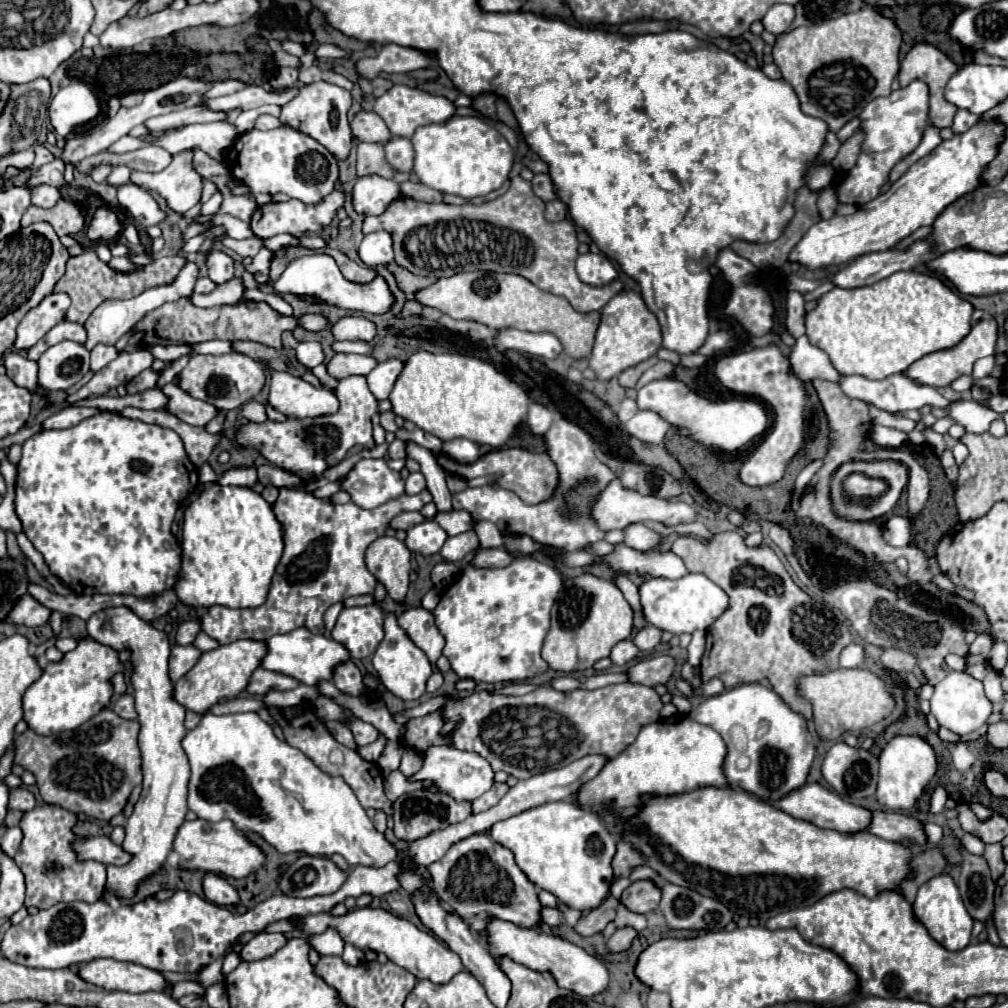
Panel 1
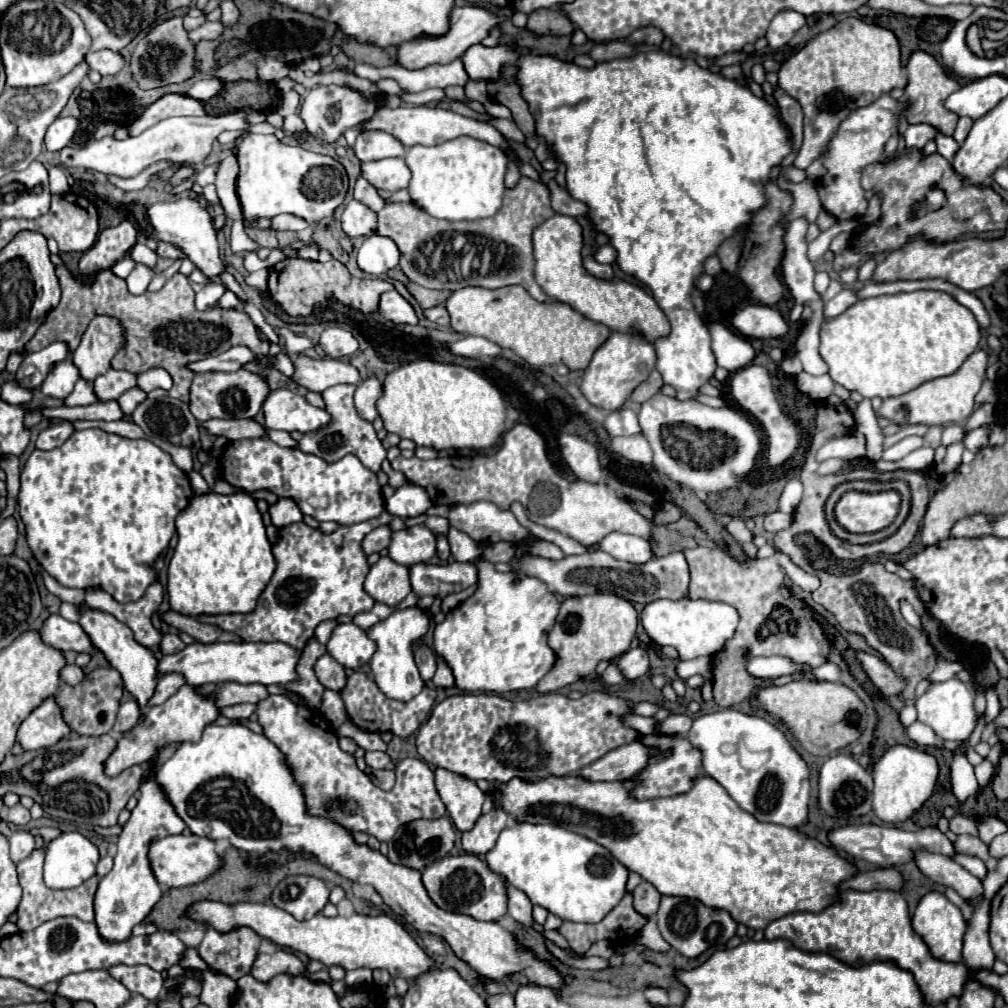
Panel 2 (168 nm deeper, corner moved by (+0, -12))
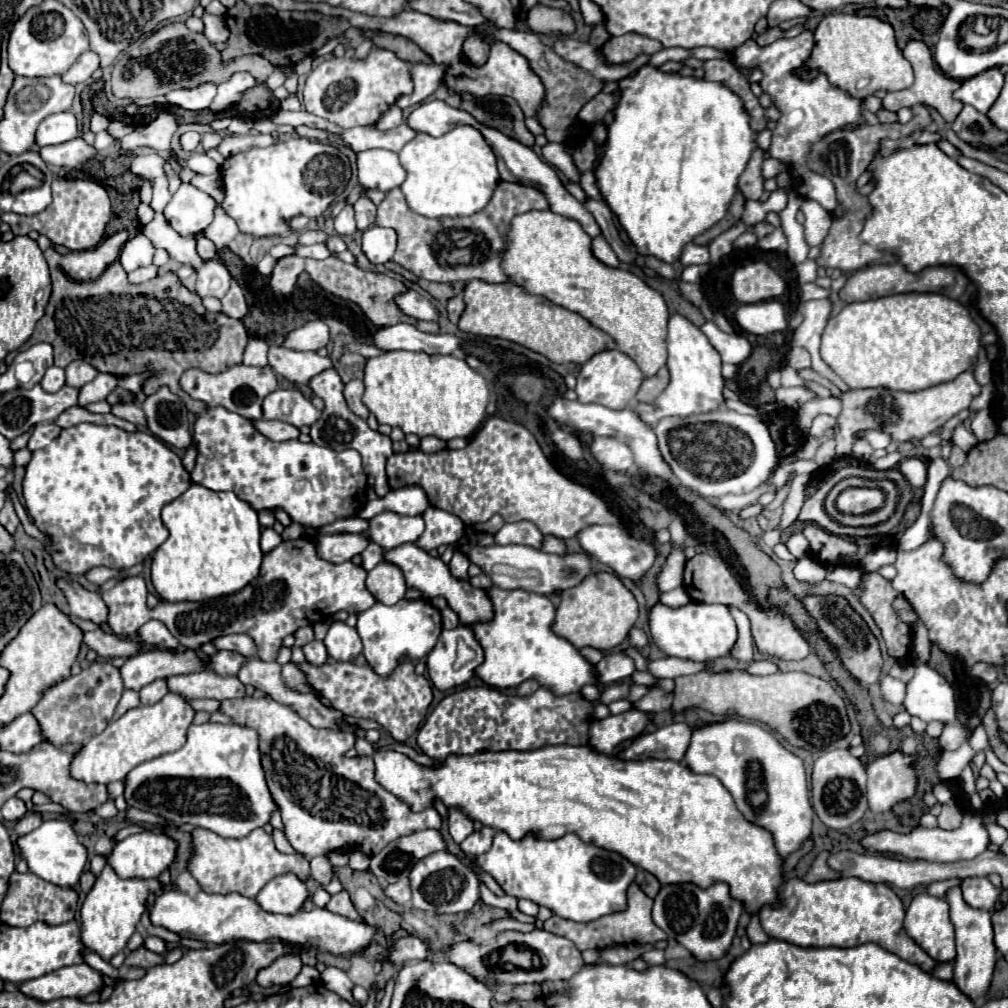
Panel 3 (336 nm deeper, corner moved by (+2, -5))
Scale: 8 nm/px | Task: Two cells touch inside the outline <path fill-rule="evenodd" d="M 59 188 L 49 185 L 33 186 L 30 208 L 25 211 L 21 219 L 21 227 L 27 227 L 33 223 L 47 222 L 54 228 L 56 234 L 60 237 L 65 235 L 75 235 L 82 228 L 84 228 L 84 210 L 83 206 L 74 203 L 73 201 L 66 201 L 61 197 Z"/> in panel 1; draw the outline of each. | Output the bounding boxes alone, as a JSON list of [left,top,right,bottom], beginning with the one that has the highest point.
[[31,185,62,208],[21,200,84,237]]

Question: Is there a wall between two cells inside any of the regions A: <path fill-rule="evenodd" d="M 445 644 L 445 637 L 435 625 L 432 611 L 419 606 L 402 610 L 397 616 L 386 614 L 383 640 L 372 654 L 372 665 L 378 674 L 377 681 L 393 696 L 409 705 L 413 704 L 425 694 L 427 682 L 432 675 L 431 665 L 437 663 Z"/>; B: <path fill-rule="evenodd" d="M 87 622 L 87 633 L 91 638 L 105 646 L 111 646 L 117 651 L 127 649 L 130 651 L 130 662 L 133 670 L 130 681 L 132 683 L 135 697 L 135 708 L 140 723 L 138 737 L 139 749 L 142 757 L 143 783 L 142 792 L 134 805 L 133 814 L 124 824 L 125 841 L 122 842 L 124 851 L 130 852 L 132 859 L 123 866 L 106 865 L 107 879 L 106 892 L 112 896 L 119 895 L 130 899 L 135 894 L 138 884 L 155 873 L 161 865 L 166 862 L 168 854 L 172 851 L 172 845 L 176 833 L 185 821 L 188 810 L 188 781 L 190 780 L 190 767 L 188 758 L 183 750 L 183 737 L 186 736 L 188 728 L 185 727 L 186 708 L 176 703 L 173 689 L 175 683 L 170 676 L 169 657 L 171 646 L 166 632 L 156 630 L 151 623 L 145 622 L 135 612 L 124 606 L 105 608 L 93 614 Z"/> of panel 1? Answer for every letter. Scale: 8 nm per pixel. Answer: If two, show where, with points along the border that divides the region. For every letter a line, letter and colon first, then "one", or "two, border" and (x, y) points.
A: two, border (396, 616), (397, 624), (431, 664)
B: one

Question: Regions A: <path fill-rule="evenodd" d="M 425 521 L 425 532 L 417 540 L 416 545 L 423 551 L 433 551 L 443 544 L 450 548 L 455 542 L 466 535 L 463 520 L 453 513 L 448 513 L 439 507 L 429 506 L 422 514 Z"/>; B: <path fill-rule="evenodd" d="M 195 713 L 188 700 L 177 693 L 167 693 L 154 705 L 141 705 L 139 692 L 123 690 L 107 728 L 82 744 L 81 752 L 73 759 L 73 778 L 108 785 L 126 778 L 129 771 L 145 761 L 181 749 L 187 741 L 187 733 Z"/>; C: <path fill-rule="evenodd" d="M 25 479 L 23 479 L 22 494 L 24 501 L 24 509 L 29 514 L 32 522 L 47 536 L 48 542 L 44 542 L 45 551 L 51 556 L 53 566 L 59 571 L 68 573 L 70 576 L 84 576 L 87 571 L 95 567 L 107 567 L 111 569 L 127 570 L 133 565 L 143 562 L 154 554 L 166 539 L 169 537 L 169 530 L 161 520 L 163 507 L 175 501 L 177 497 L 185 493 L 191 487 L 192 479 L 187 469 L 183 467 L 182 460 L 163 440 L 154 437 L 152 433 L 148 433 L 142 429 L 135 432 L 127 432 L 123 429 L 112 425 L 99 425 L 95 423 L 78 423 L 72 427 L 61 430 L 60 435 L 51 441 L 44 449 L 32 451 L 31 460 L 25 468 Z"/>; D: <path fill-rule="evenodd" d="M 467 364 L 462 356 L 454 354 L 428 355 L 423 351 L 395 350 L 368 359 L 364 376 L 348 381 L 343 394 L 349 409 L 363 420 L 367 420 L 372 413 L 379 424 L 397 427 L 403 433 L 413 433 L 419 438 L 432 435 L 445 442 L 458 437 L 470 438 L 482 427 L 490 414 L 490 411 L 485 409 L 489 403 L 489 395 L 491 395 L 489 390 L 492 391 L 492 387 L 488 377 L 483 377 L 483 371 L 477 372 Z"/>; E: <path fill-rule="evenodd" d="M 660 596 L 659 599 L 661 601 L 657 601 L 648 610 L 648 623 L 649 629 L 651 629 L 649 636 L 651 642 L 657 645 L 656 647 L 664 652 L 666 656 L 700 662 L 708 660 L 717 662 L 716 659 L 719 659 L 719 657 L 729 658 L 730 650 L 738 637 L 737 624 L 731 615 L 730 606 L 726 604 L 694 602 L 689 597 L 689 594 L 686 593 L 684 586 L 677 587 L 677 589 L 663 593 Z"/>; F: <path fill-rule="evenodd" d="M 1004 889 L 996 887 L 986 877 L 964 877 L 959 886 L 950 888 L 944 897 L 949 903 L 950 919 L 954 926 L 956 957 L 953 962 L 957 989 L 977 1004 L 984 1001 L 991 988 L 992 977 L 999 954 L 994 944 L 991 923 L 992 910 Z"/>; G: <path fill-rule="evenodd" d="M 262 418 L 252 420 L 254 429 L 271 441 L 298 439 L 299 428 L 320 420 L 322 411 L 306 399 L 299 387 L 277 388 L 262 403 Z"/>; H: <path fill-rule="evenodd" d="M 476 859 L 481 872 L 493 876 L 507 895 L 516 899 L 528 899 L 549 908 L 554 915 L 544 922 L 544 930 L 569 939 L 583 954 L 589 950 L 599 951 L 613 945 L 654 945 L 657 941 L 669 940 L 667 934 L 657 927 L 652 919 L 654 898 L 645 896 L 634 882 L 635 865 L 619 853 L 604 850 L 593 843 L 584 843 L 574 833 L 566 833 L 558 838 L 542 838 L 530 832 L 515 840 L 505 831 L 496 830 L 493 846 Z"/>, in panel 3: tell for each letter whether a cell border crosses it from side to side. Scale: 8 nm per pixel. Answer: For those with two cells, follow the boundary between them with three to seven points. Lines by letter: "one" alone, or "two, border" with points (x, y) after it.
A: one
B: two, border (140, 704), (126, 712), (112, 720)
C: one
D: two, border (362, 378), (361, 380), (364, 385), (362, 400), (370, 412)
E: two, border (692, 600), (681, 605), (668, 605), (661, 601)
F: two, border (959, 885), (961, 896), (971, 906), (991, 910)
G: two, border (262, 418), (282, 420), (298, 428)
H: two, border (633, 882), (626, 889), (625, 907), (620, 910), (587, 921), (575, 921), (554, 915)

